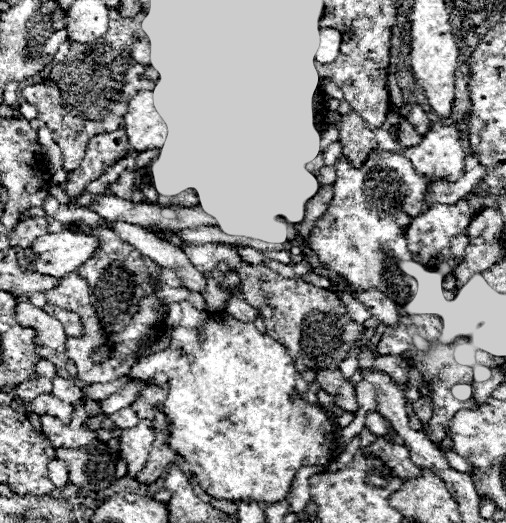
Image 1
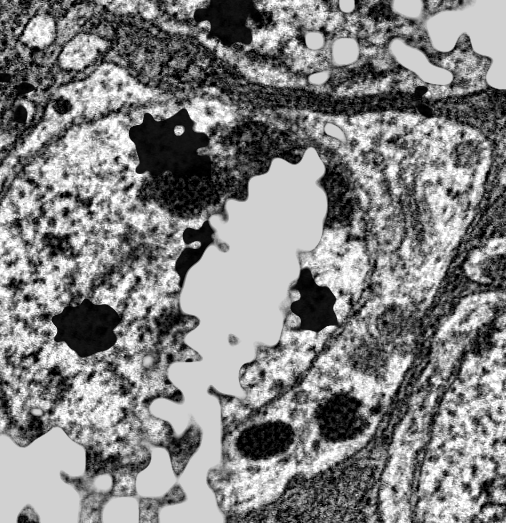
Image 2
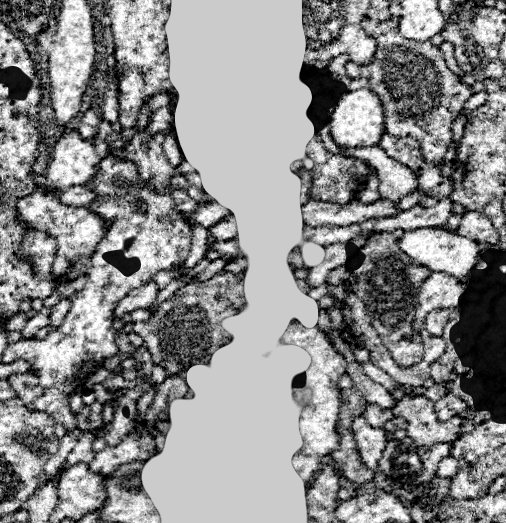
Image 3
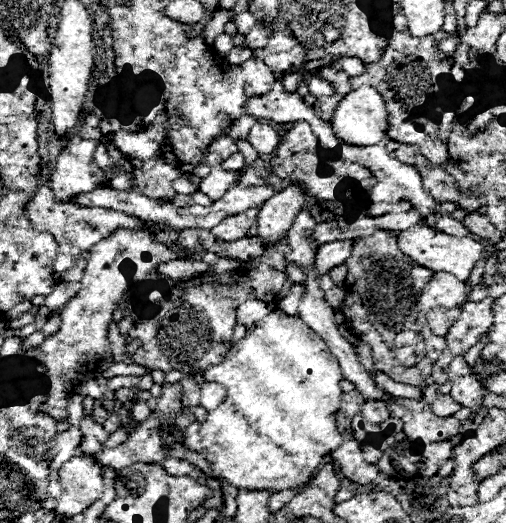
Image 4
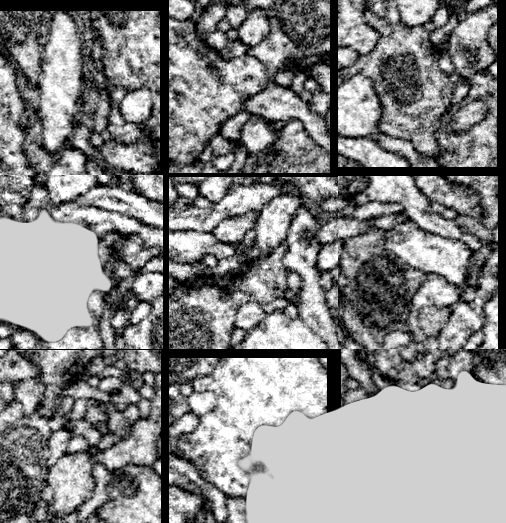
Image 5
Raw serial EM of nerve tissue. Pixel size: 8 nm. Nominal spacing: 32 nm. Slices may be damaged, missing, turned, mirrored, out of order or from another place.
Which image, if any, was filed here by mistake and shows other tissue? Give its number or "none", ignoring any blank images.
2

